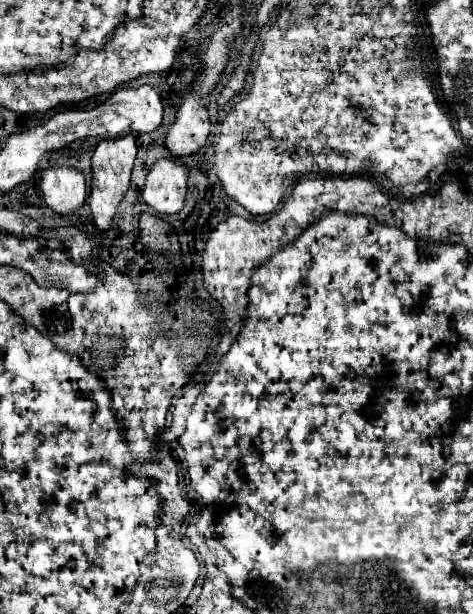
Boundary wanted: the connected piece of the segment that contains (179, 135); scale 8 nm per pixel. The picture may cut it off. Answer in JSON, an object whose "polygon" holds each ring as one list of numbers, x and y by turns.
{"polygon":[[186,95,176,123,170,127,166,147,174,157,188,157,198,153,210,135,208,113,196,95]]}

